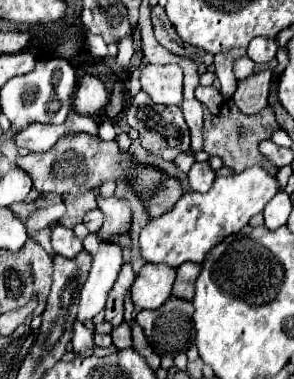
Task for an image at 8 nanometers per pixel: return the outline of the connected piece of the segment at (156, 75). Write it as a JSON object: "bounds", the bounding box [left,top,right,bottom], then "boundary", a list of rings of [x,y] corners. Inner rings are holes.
{"bounds":[142,64,182,106],"boundary":[[[148,64],[142,70],[142,90],[156,102],[164,106],[182,104],[182,68],[176,64]]]}

